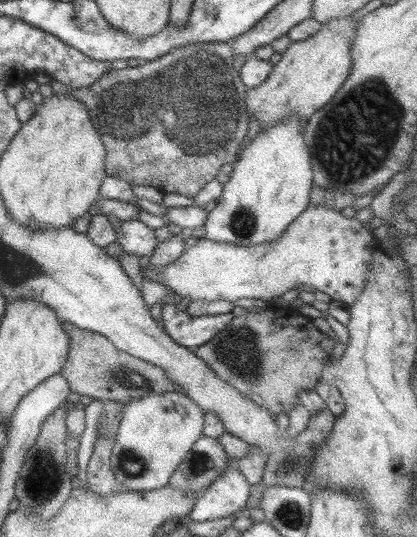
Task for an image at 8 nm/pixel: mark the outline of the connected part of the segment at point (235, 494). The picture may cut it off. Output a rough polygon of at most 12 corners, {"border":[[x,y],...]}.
{"border":[[225,468],[193,502],[189,521],[240,515],[251,484]]}

